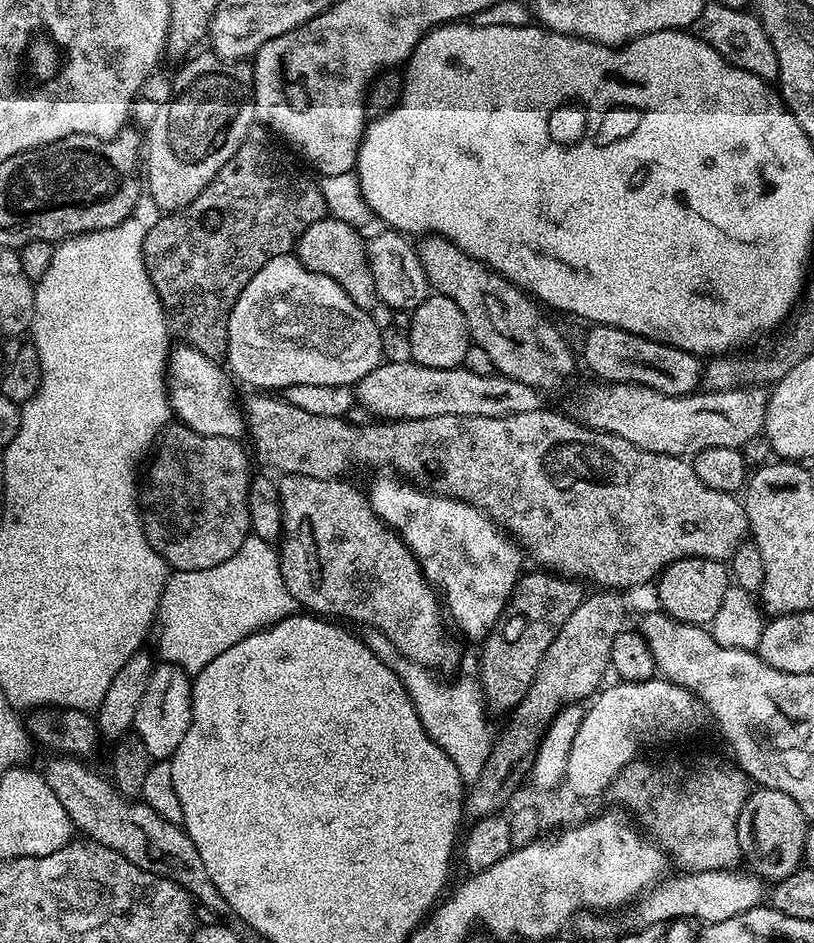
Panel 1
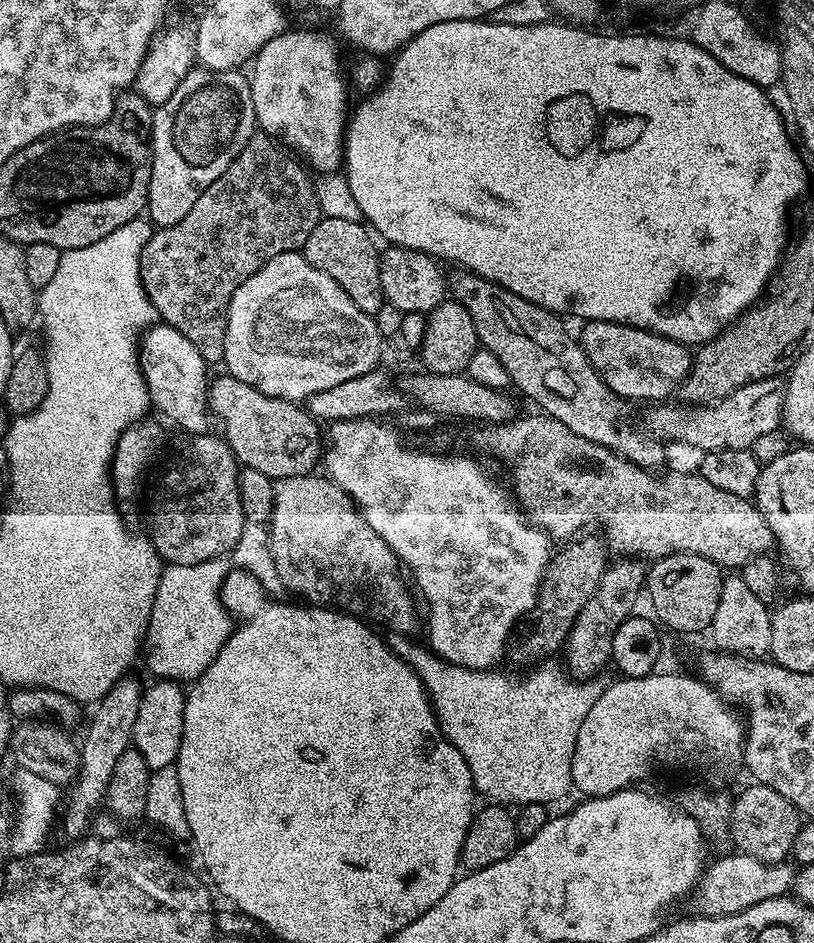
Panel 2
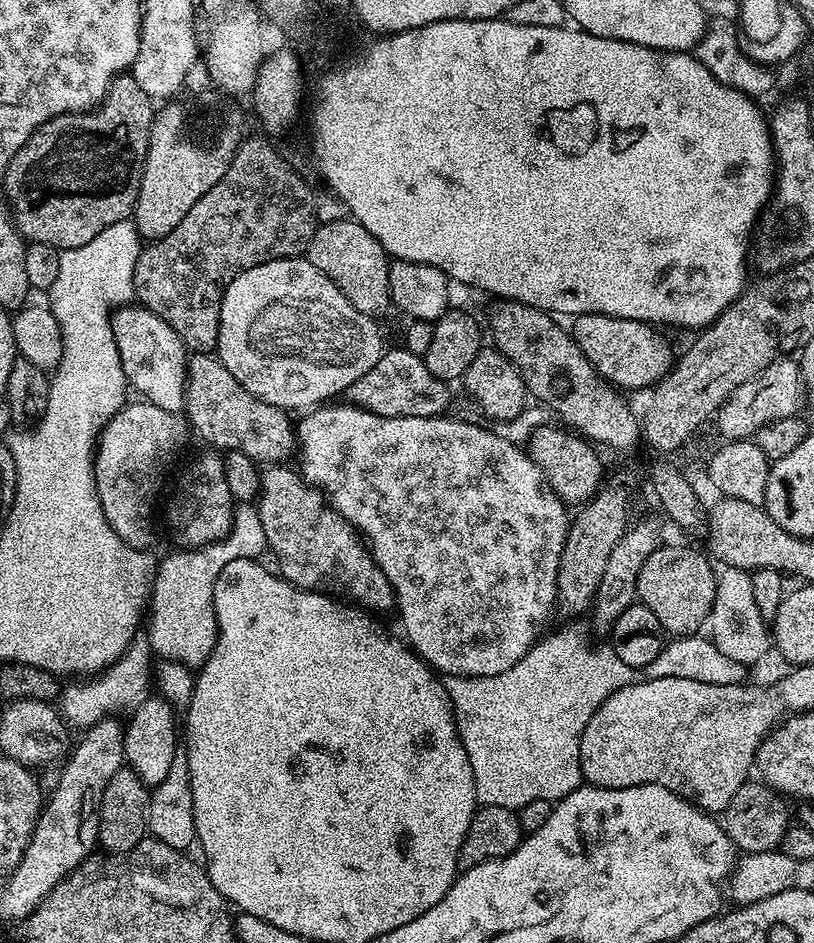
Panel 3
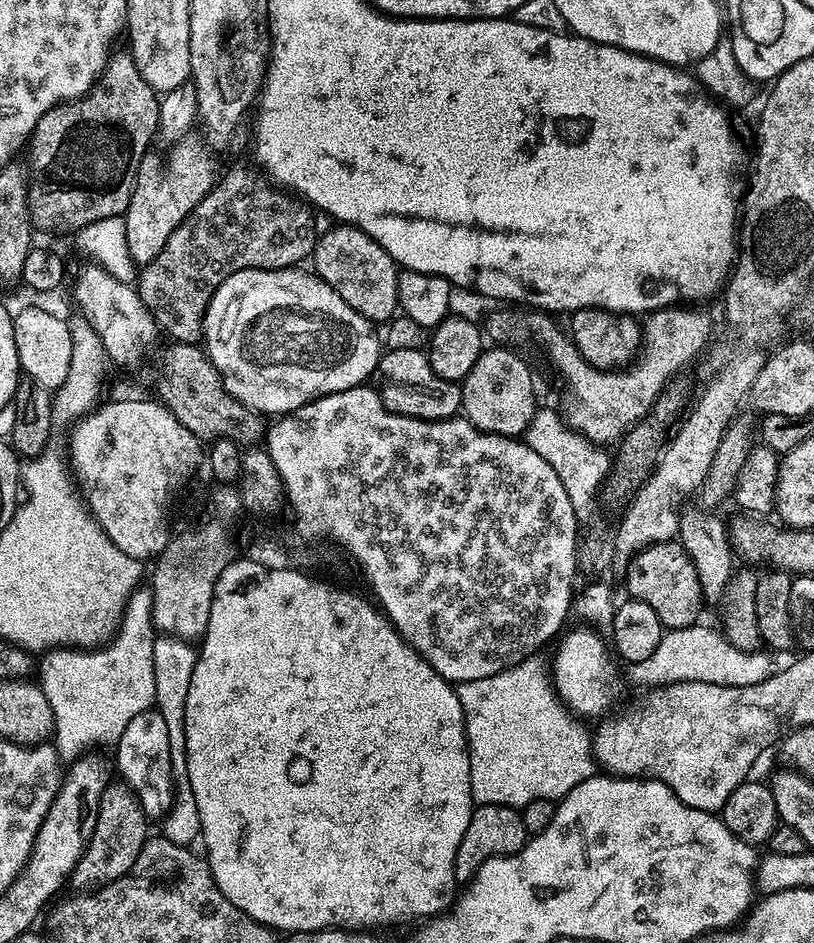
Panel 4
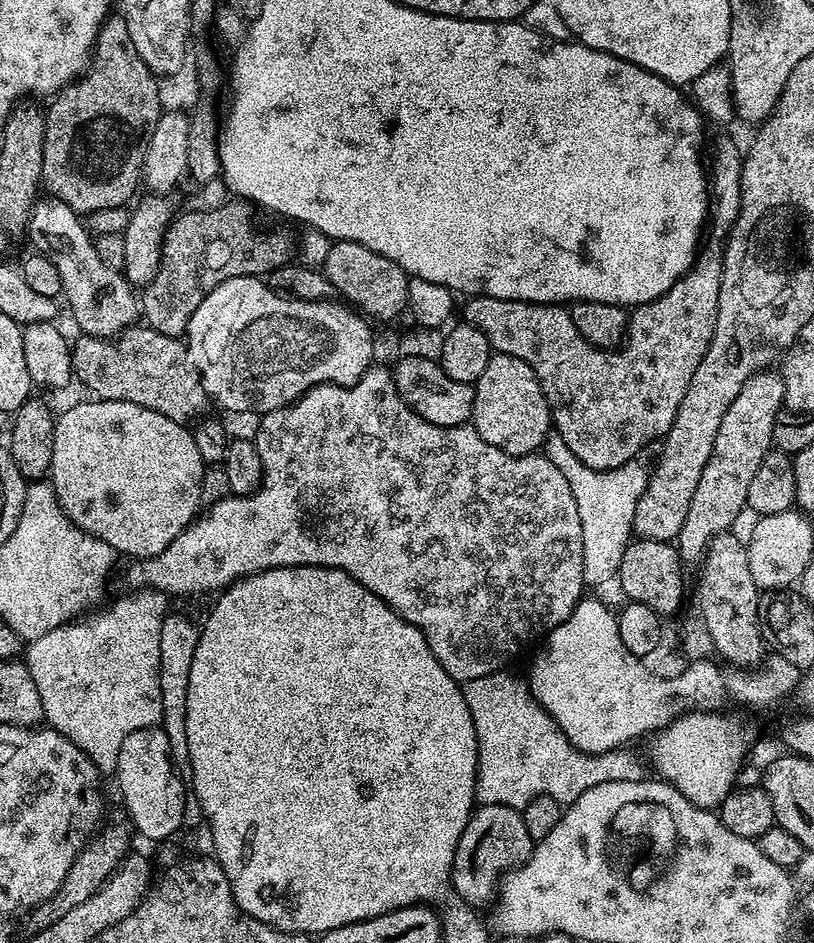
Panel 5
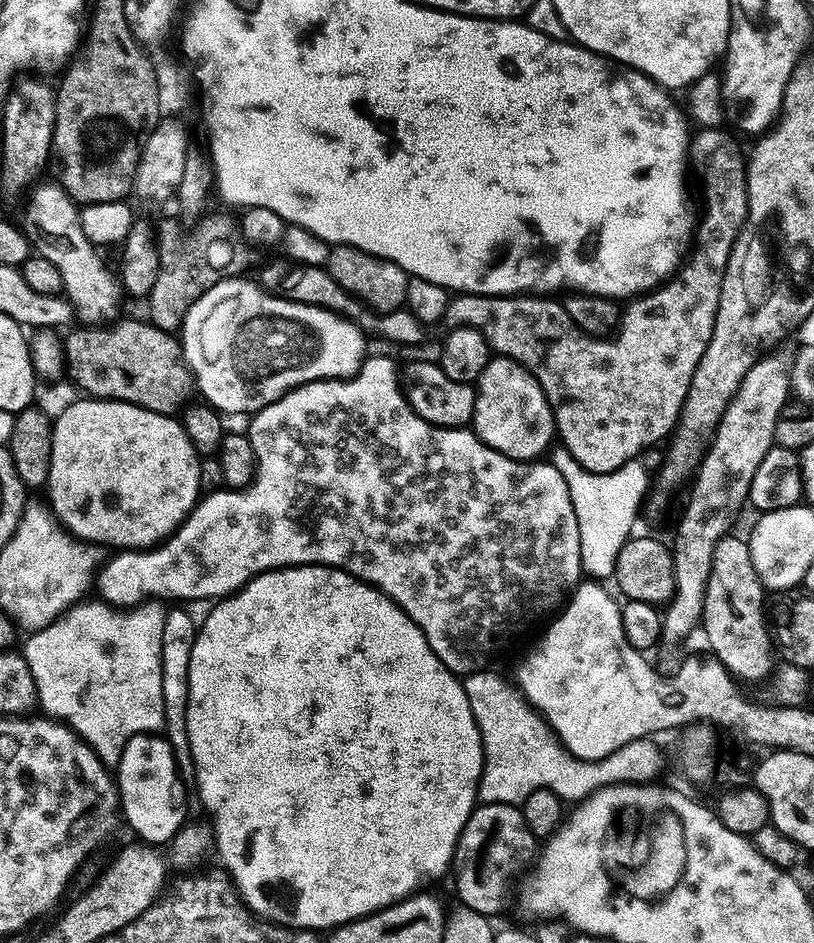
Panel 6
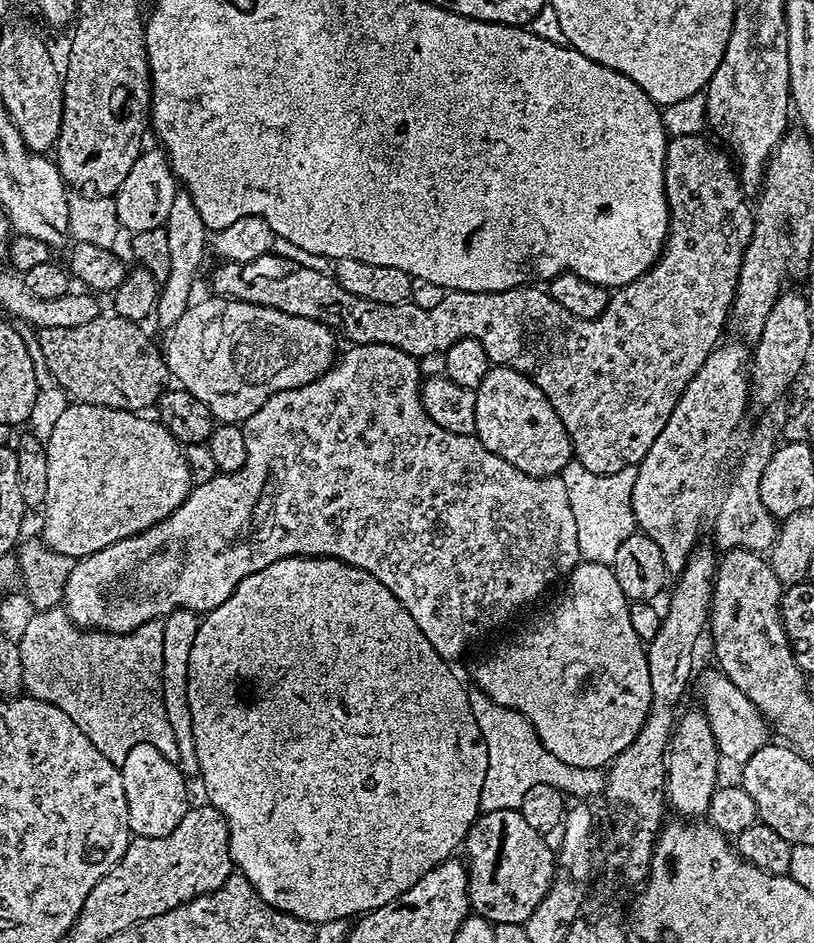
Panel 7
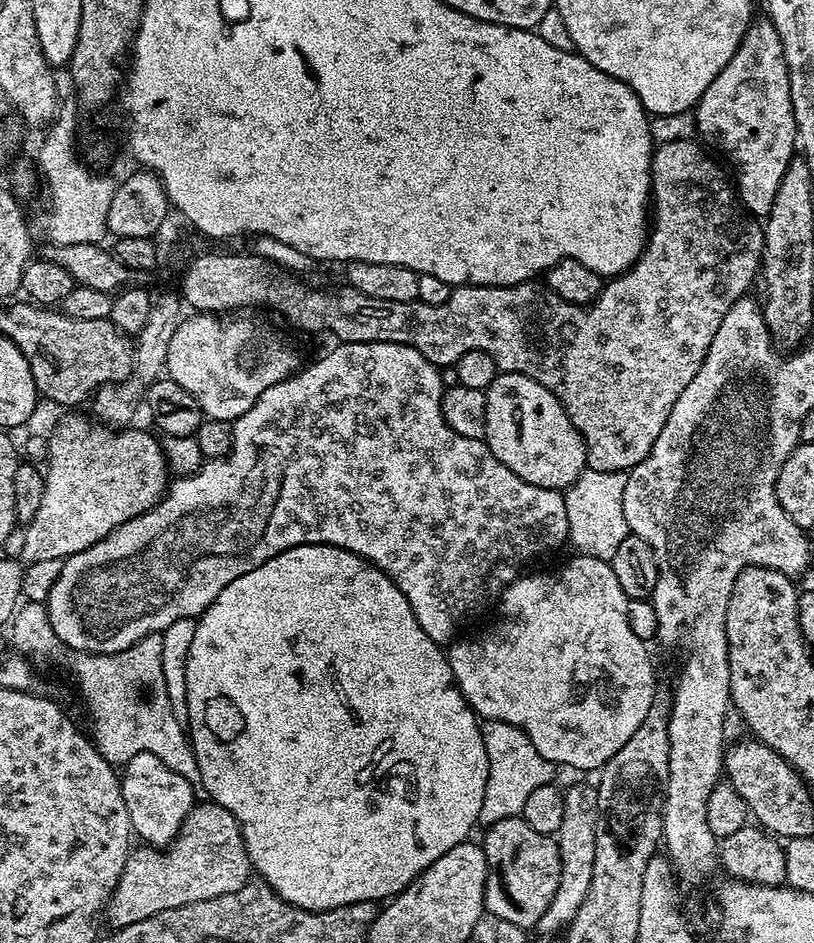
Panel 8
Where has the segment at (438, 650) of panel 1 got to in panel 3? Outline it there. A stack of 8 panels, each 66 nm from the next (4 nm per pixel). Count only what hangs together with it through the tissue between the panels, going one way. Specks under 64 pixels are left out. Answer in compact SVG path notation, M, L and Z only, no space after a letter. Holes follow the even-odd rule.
M277 462L260 472L260 495L256 504L256 513L260 515L262 530L268 539L267 547L276 555L280 563L279 575L294 586L311 592L323 592L333 598L343 598L369 613L381 614L396 603L390 582L386 574L376 565L367 544L352 525L340 517L328 503L323 492L314 484L309 484L299 471L292 472L283 463Z

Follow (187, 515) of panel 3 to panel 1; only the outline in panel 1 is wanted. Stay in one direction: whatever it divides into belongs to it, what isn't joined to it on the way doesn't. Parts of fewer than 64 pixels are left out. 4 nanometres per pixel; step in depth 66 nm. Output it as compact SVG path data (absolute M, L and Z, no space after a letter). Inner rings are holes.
M181 422L169 425L159 439L156 451L158 450L152 466L148 472L148 482L142 488L140 494L140 513L143 532L146 534L150 546L162 559L168 564L169 569L178 572L189 572L190 570L206 570L213 566L221 565L226 562L226 558L234 558L250 535L250 514L248 513L248 487L254 475L253 469L248 469L249 453L240 449L242 446L240 440L231 440L222 438L222 436L206 436L193 431Z

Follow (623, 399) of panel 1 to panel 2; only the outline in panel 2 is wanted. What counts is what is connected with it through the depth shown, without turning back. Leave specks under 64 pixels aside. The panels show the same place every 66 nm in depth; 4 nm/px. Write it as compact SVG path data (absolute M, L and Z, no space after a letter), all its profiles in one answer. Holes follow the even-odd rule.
M780 378L750 382L734 390L716 404L685 406L683 403L660 402L648 412L646 428L661 442L673 440L676 444L689 444L703 454L714 450L751 449L761 434L770 434L781 427L784 415L784 385Z

